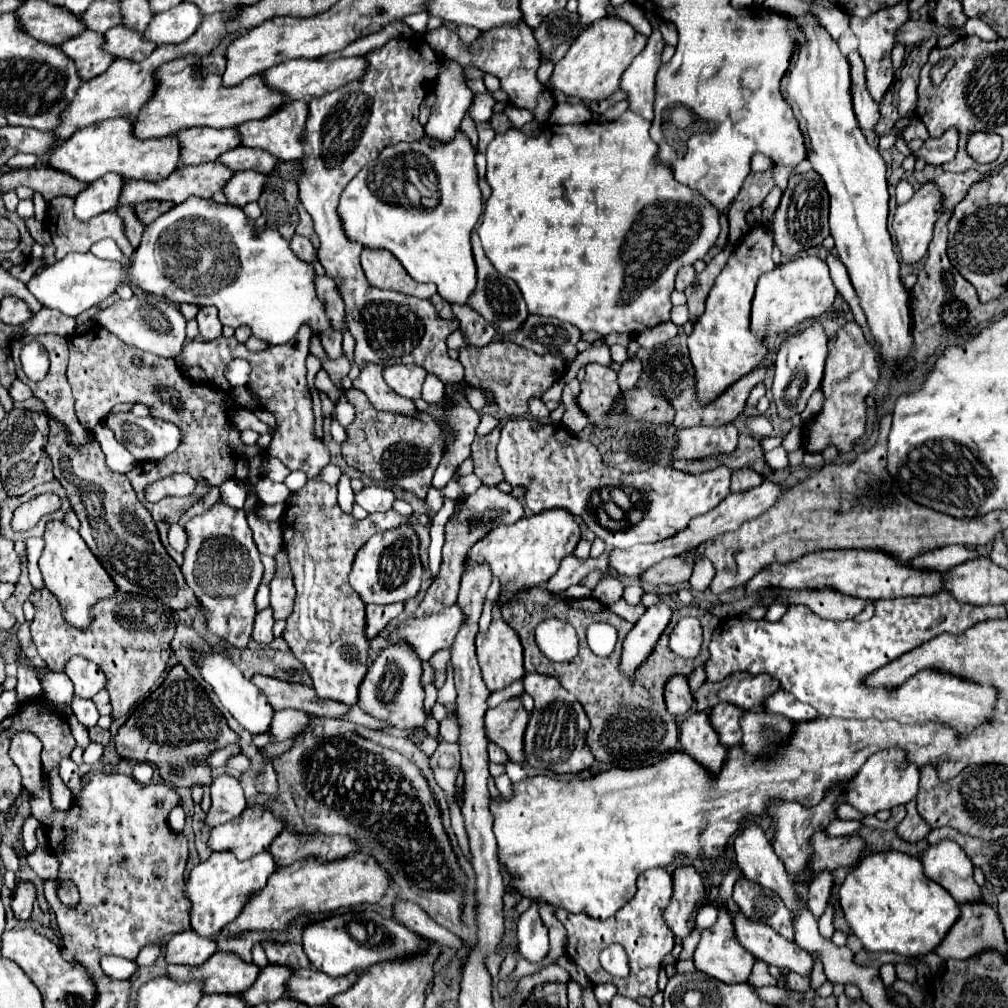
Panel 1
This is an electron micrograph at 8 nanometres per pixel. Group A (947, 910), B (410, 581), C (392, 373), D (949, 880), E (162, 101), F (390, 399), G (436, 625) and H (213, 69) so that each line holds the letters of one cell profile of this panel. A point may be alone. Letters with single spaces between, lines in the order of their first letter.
A
B
C
D
E H
F
G

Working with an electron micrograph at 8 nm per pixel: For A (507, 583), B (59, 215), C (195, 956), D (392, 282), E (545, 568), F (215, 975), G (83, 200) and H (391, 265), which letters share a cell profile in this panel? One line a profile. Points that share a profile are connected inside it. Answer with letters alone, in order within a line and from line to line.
A E
B
C
D H
F
G

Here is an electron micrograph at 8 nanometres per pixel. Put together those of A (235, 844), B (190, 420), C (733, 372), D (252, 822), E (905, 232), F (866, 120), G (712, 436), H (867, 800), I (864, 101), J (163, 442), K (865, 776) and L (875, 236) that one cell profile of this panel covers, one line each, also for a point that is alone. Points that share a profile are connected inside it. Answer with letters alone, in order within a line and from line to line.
A D
B
C
E
F I
G
H K
J
L

